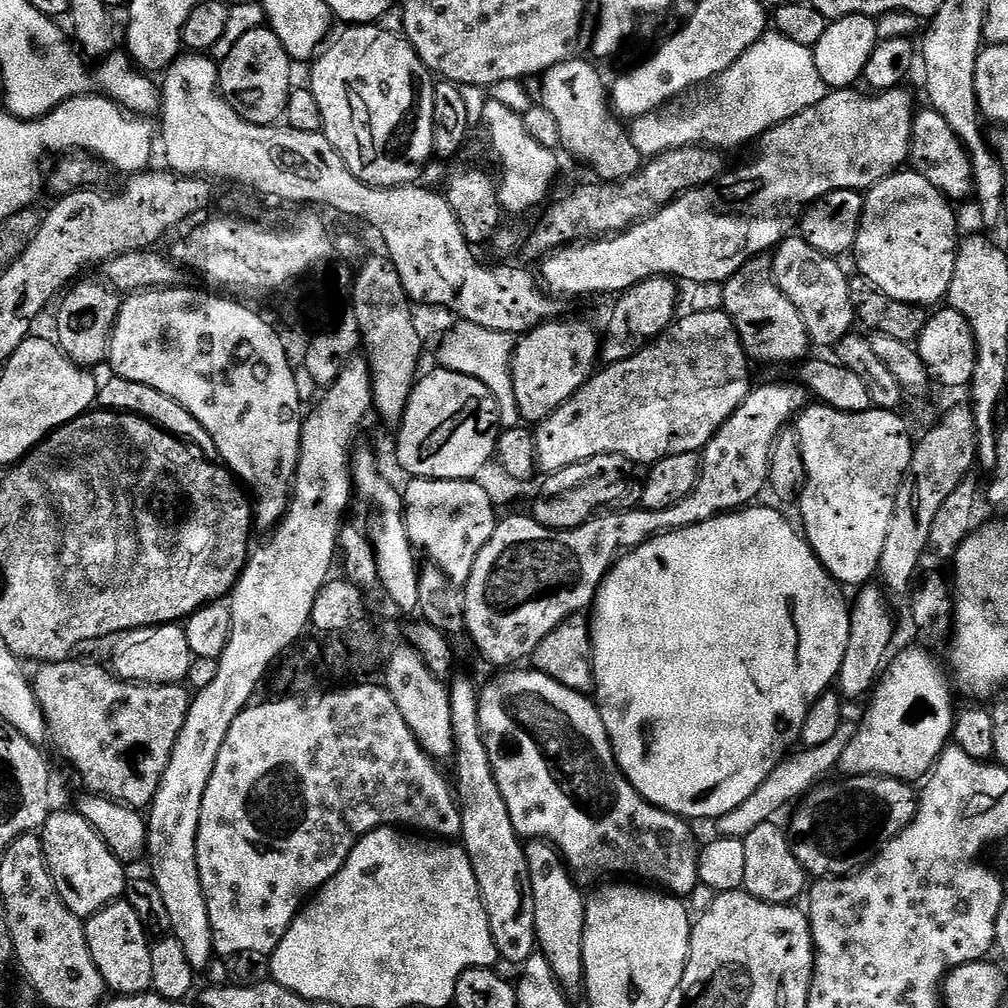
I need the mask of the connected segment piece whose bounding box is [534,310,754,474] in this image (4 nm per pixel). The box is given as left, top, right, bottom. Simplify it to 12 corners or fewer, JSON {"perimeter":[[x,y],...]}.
{"perimeter":[[689,311],[535,425],[551,474],[699,453],[754,387]]}

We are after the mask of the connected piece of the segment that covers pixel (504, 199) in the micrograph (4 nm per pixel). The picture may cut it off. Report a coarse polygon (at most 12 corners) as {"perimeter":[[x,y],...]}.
{"perimeter":[[500,100],[484,128],[505,213],[530,211],[556,180],[557,153]]}

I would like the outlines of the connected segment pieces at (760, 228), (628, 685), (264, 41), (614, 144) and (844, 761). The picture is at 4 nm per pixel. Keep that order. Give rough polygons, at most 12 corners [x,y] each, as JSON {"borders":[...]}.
{"borders":[[[832,90],[749,164],[539,261],[553,297],[723,284],[908,160],[912,96]],[[776,508],[665,532],[590,609],[622,774],[742,806],[850,604]],[[267,26],[219,65],[221,96],[243,120],[288,111],[293,61]],[[595,63],[543,73],[539,103],[560,148],[604,182],[639,170]],[[924,648],[896,653],[838,768],[923,781],[957,709]]]}

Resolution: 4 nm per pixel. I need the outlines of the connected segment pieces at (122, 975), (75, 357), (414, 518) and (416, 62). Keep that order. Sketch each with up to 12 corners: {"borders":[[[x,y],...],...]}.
{"borders":[[[127,902],[87,917],[90,958],[116,996],[152,992],[150,936]],[[103,279],[59,301],[54,342],[92,370],[107,361],[122,296]],[[475,480],[403,485],[406,534],[457,586],[498,508]],[[343,30],[311,65],[354,178],[415,184],[437,81],[403,35]]]}

